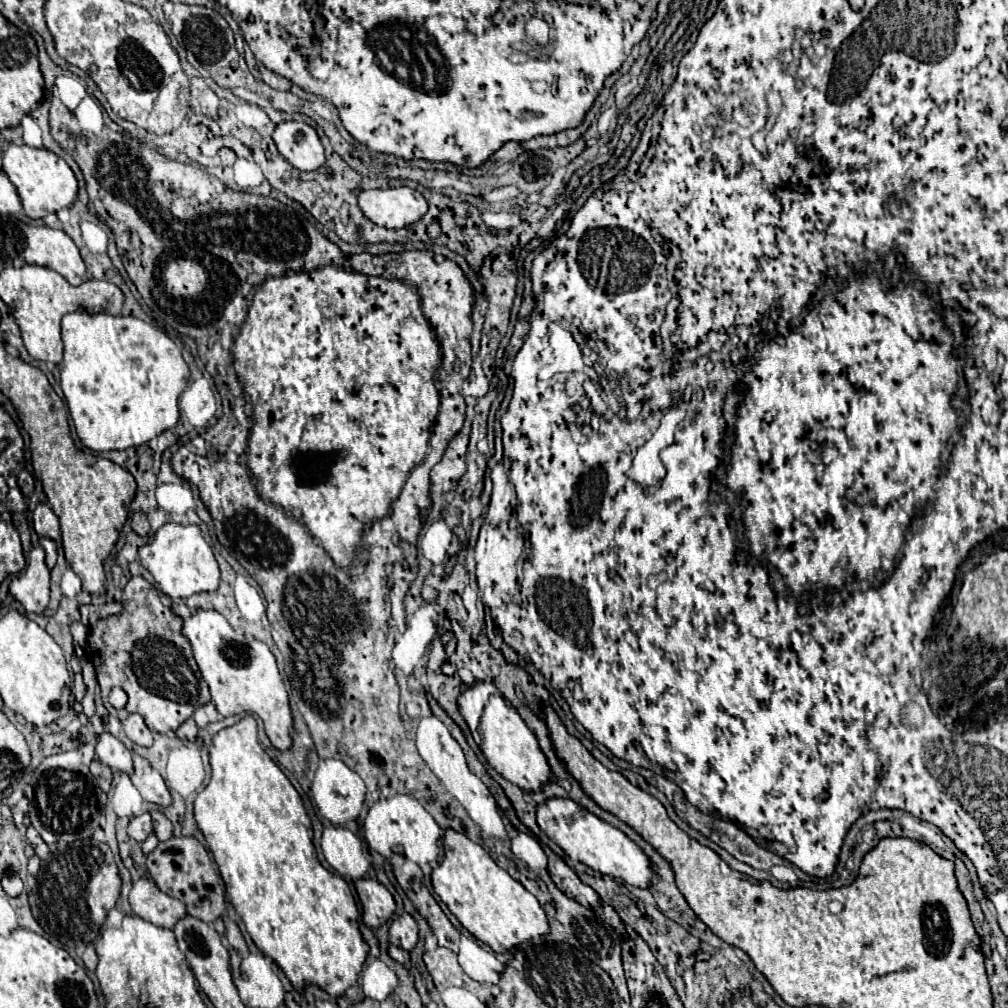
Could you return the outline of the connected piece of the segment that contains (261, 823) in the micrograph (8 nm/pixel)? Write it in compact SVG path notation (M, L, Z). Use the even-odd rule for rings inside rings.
M244 716L238 724L214 736L210 766L212 778L194 800L194 816L224 880L227 901L240 914L258 950L282 968L294 990L302 994L306 984L314 984L334 998L342 996L358 982L358 974L370 950L358 928L360 912L344 878L320 864L310 838L312 822L304 802L286 774L262 750L256 720L252 716Z

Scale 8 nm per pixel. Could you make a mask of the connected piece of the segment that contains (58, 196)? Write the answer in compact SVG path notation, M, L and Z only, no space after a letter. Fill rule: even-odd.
M8 144L4 152L4 172L10 178L10 182L18 188L18 194L22 198L22 206L28 218L44 218L50 212L58 212L62 208L68 208L76 202L78 196L78 180L74 178L72 168L54 152L46 148L30 148L26 144L16 146Z

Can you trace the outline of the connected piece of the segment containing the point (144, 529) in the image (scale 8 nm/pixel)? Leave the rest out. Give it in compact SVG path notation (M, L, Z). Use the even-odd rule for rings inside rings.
M142 512L132 514L130 526L132 526L132 530L134 530L138 536L148 536L148 534L150 534L150 524L148 524L148 520L146 520L146 516L144 516Z

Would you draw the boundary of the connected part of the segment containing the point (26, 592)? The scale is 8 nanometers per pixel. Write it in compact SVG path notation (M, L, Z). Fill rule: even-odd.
M34 546L30 550L28 566L22 576L10 582L12 596L26 608L26 612L42 614L50 600L50 570L44 562L44 550Z

